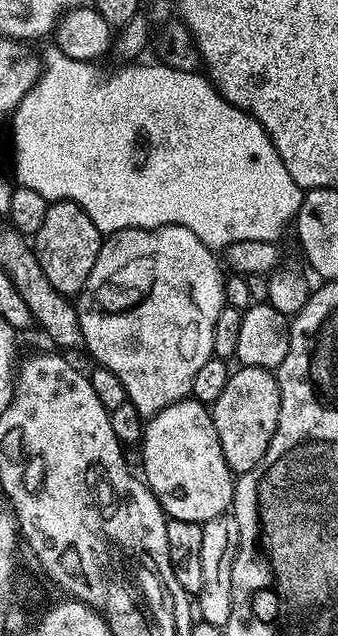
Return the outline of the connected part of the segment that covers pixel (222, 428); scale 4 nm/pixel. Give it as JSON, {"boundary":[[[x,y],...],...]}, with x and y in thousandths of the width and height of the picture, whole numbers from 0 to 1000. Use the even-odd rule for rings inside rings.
{"boundary":[[[749,575],[689,580],[669,597],[669,610],[657,610],[657,623],[624,634],[621,643],[669,730],[689,747],[740,742],[775,723],[775,717],[787,717],[787,704],[799,704],[799,692],[822,673],[828,607],[817,602],[814,586]]]}

